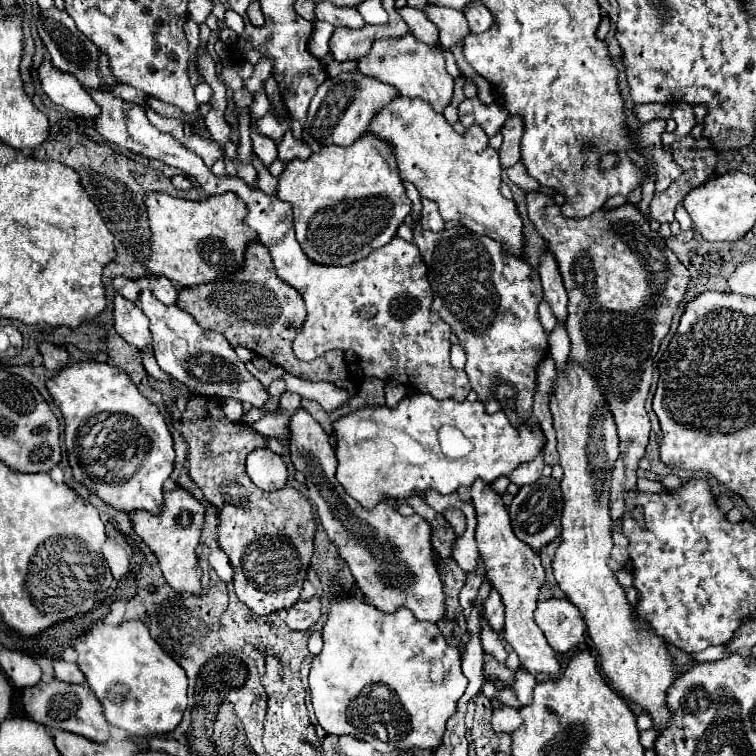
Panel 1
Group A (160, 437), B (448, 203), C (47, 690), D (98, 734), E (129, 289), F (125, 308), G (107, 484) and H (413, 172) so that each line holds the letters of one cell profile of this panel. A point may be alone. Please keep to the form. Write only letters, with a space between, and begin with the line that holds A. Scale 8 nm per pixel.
A G
B H
C D
E
F

